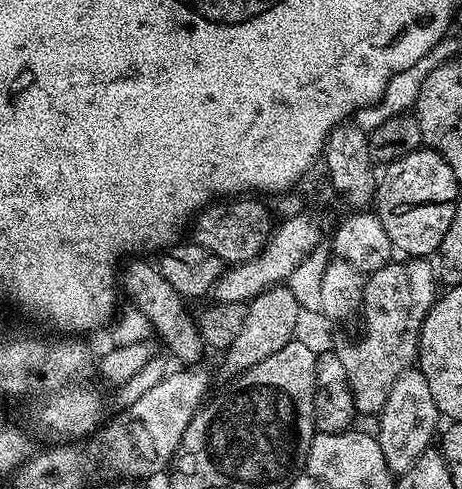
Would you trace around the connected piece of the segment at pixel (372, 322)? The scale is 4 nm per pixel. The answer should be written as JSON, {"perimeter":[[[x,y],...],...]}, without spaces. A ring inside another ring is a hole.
{"perimeter":[[[409,256],[401,260],[405,262],[397,261],[389,261],[366,277],[365,295],[361,297],[363,309],[359,314],[365,325],[361,330],[361,342],[345,342],[336,347],[339,360],[343,360],[343,369],[347,372],[354,408],[361,416],[379,415],[392,385],[404,370],[417,362],[421,325],[439,297],[439,274],[428,257]]]}

